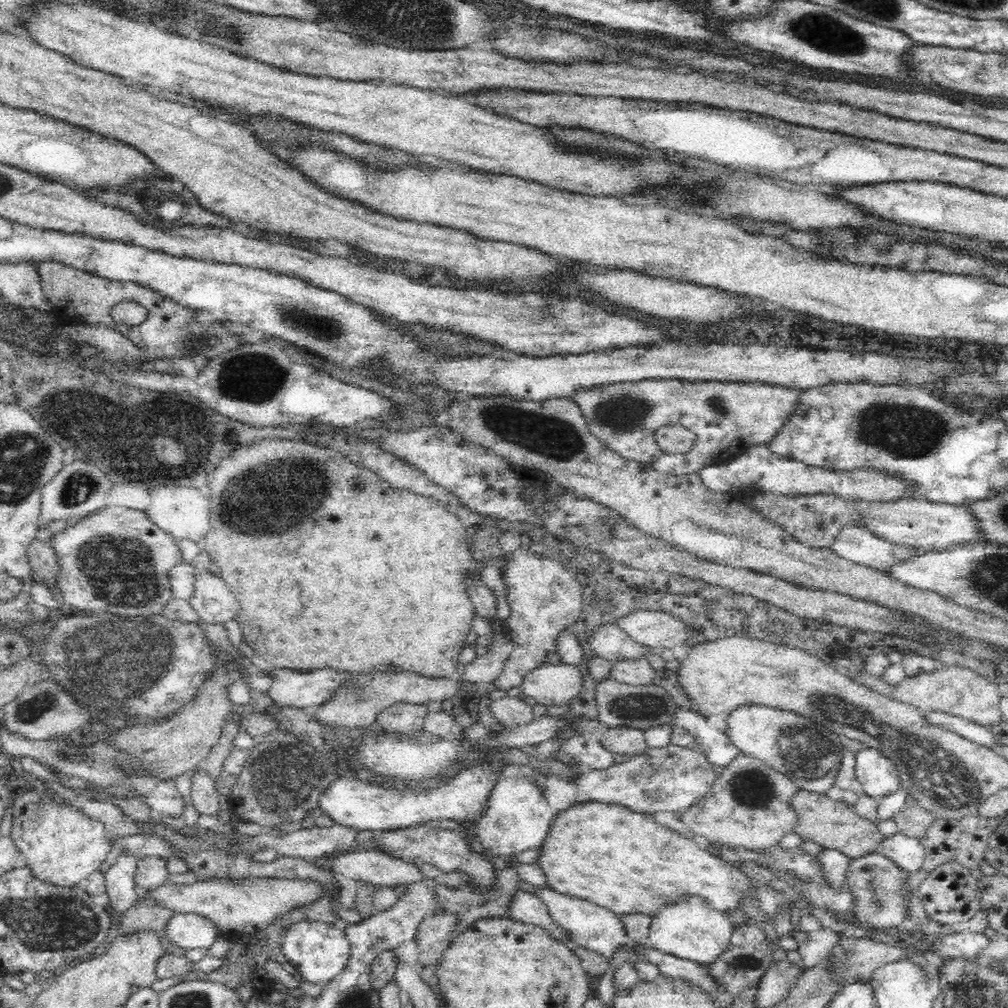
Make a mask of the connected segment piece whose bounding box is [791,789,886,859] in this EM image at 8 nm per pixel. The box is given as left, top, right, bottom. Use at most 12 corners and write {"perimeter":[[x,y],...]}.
{"perimeter":[[826,792],[791,800],[803,840],[850,859],[875,853],[886,837]]}

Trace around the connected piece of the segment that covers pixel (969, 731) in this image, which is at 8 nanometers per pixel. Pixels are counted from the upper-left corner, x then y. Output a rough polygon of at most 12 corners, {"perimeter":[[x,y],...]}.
{"perimeter":[[944,712],[924,715],[932,724],[958,732],[977,745],[1002,752],[989,727]]}

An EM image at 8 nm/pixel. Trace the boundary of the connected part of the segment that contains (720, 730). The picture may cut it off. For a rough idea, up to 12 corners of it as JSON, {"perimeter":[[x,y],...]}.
{"perimeter":[[682,707],[675,724],[713,765],[737,751],[722,725]]}

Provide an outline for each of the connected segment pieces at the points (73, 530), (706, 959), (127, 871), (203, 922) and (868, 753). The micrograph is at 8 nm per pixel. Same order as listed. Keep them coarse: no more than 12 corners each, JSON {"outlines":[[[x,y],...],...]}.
{"outlines":[[[105,506],[53,535],[78,613],[162,615],[174,536]],[[699,898],[652,917],[647,945],[715,963],[735,926]],[[122,849],[106,872],[106,895],[116,915],[139,896],[140,859]],[[197,913],[175,914],[166,939],[182,949],[207,949],[226,936]],[[863,748],[855,771],[864,794],[883,797],[903,789],[896,765]]]}

